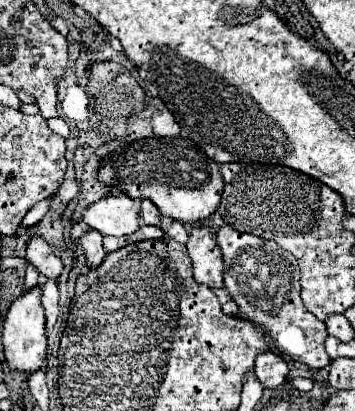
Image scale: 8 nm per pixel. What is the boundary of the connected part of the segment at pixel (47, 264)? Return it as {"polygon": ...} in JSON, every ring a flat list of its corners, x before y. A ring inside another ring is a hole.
{"polygon":[[34,235,26,247,26,259,32,263,42,275,50,279,58,279,62,273,62,259,54,255,50,243,42,235]]}

